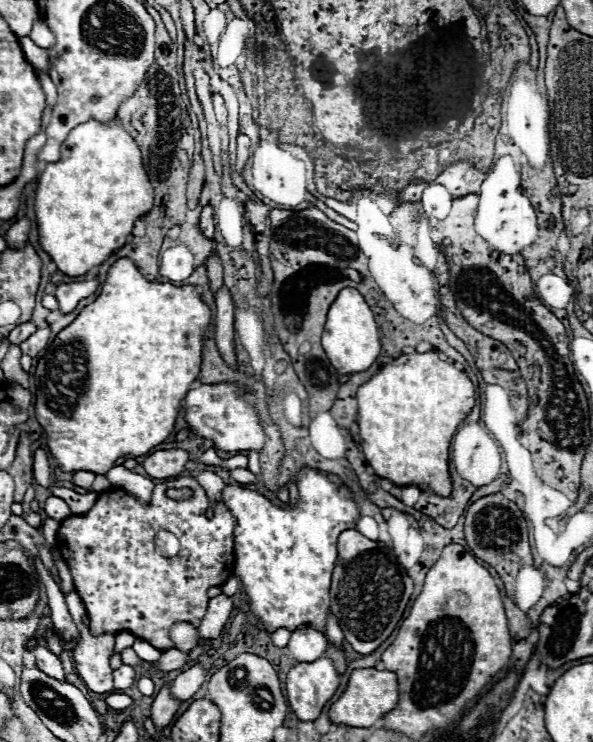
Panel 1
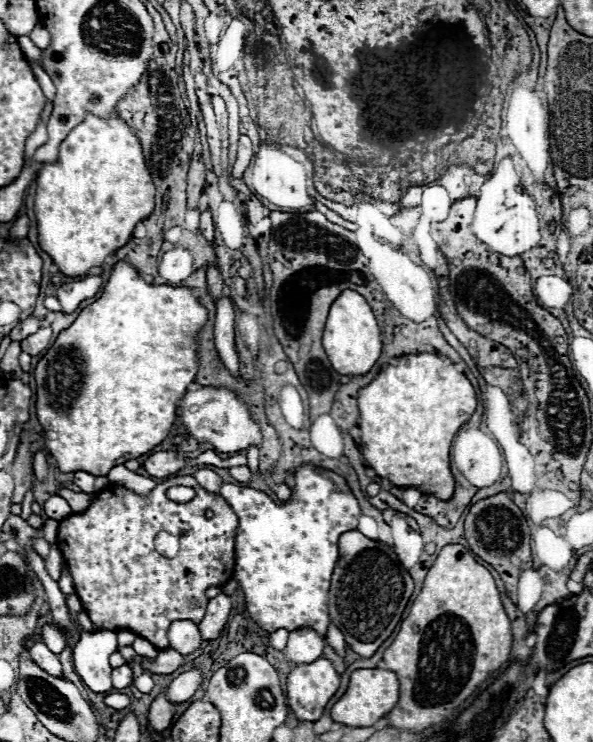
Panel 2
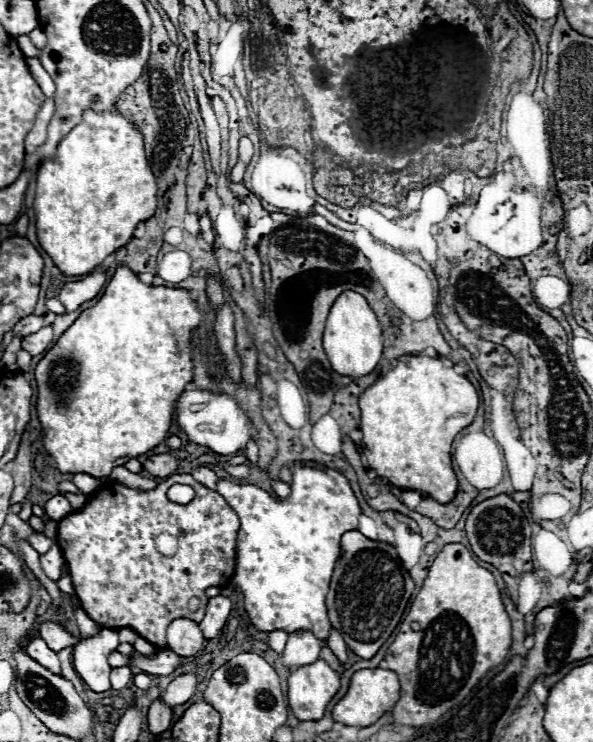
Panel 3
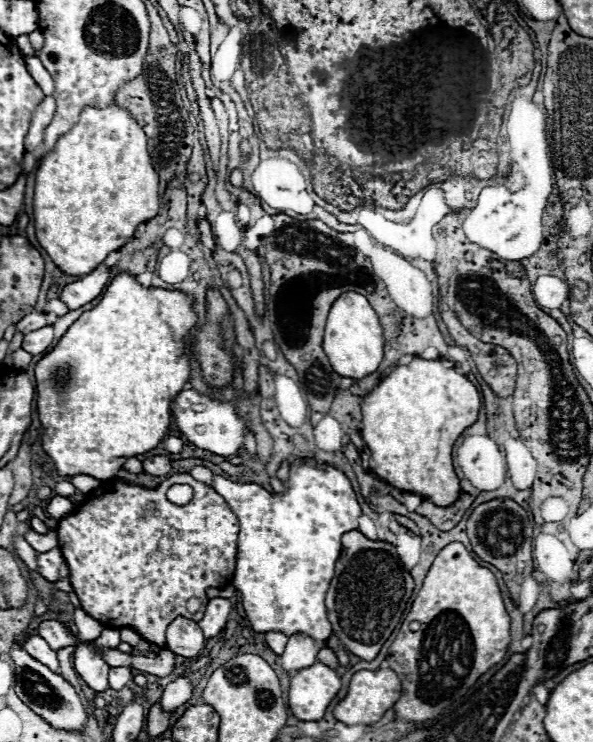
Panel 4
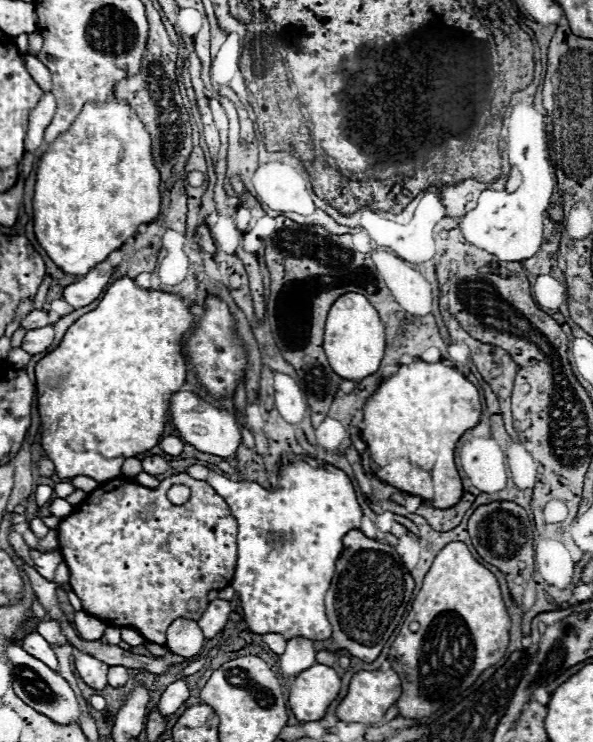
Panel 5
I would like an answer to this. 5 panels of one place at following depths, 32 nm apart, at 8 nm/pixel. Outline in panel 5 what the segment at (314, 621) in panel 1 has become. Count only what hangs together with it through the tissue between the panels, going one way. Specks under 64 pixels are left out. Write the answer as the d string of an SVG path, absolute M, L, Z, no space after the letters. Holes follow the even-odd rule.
M306 458L286 466L284 474L278 478L280 488L266 490L256 482L232 482L216 472L210 472L208 484L226 500L238 520L238 566L230 586L240 594L248 628L256 634L276 632L288 640L296 636L328 640L332 628L324 612L324 594L342 552L342 538L346 532L360 528L362 518L362 508L356 502L350 478L330 464L318 464L316 460Z

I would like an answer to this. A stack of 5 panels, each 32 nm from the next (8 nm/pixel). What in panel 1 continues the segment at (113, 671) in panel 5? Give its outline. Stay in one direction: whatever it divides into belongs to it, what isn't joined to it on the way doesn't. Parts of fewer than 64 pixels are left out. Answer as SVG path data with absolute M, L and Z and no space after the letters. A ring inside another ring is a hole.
M122 664L118 670L114 670L114 688L124 690L134 686L134 682L136 682L136 670L132 666Z

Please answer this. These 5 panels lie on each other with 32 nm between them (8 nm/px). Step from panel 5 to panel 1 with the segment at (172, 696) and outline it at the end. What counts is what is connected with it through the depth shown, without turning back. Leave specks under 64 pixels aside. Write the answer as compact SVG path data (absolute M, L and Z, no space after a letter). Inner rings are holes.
M196 662L190 670L182 672L172 682L172 696L178 700L188 700L206 680L206 666L202 662Z

